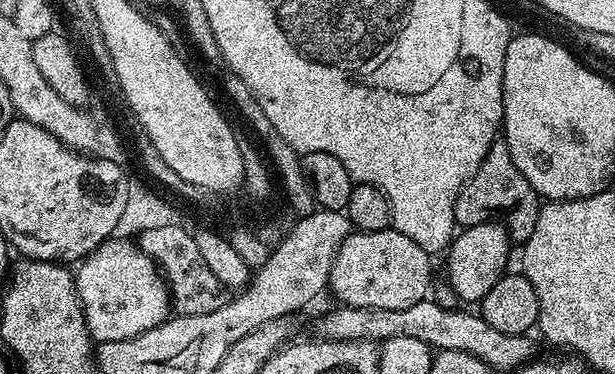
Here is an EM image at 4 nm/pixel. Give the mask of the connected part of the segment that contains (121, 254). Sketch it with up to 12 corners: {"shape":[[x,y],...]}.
{"shape":[[109,238],[74,279],[96,342],[170,316],[168,286],[139,243]]}

